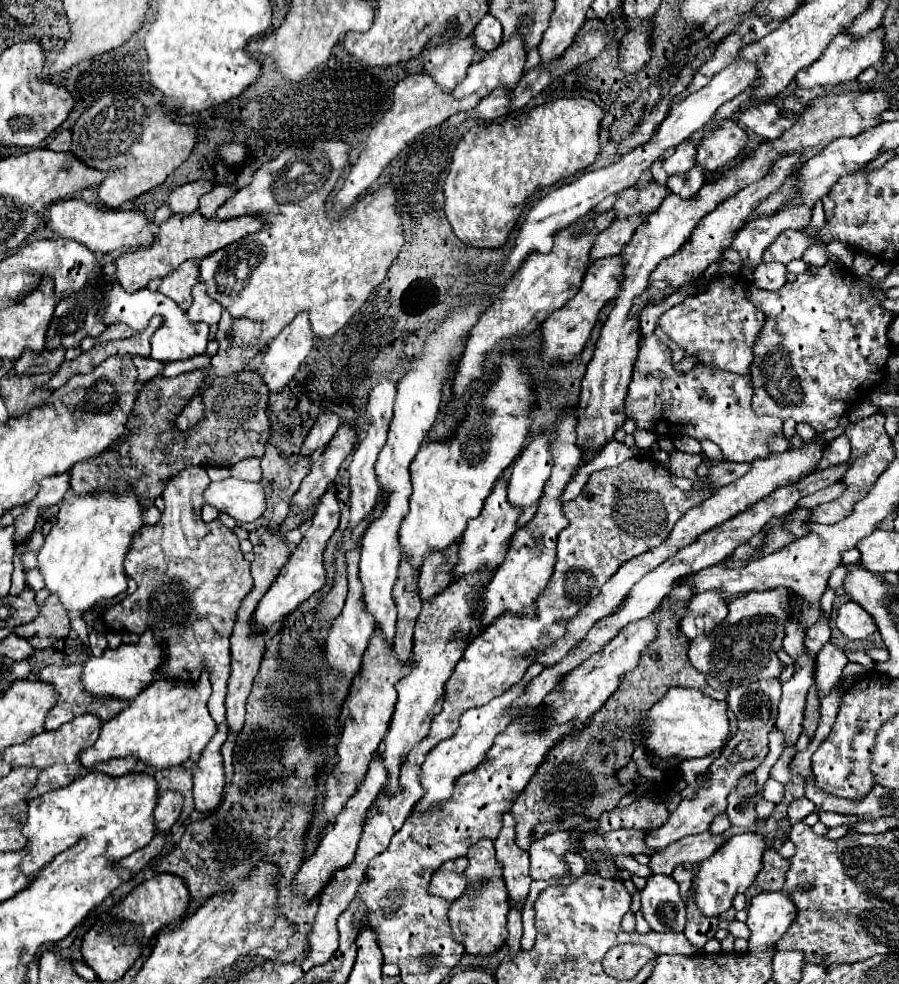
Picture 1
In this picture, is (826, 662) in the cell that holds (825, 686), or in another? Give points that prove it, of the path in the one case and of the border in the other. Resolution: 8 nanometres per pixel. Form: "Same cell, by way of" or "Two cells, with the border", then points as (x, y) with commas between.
Same cell, by way of (832, 674)

